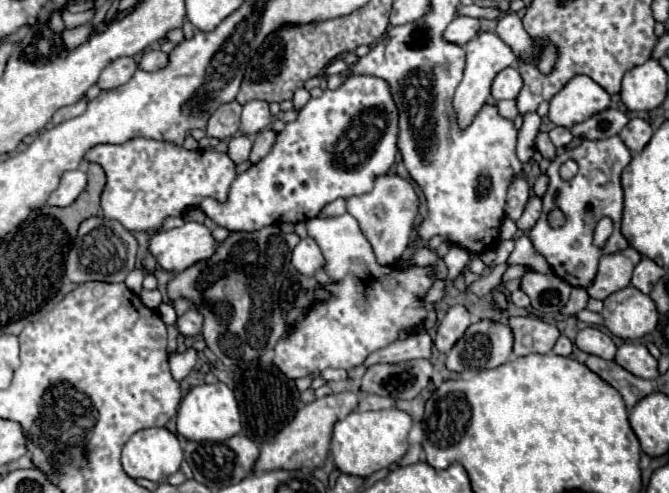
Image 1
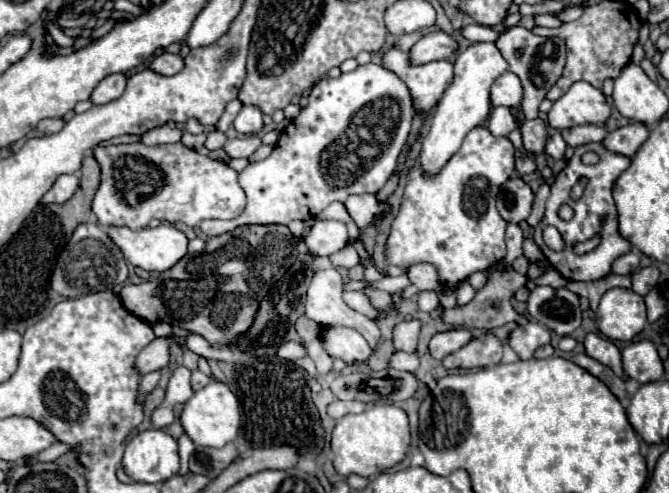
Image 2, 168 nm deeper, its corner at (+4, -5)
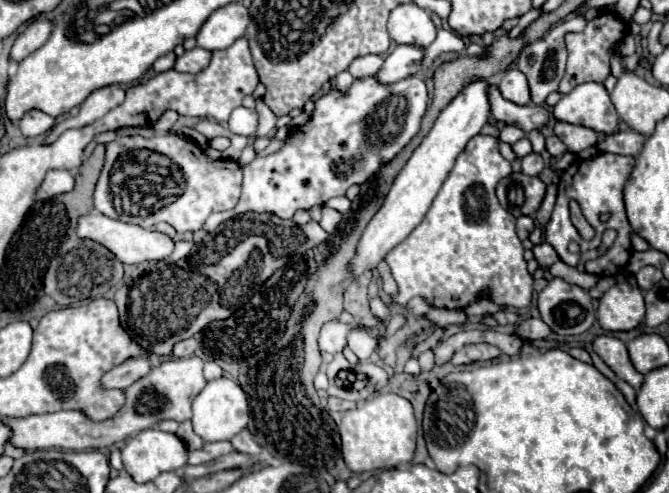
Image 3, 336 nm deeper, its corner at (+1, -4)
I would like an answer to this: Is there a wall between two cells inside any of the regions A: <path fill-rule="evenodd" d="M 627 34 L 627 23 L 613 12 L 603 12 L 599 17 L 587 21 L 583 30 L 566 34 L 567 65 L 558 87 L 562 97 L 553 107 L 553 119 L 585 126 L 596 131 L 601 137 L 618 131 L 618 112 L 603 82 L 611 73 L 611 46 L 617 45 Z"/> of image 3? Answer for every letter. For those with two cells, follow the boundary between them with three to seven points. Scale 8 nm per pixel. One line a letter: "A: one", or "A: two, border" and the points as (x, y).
A: two, border (602, 83), (591, 80), (578, 83), (562, 95)

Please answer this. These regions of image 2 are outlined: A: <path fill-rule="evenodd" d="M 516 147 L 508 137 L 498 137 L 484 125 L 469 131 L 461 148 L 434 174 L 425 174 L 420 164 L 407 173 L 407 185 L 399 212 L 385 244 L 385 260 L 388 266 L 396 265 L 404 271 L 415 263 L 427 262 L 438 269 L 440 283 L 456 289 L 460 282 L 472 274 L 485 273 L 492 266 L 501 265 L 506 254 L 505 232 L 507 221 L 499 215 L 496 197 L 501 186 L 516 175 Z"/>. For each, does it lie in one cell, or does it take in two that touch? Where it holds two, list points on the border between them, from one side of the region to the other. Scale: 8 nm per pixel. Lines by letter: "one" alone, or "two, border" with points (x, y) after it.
A: one

